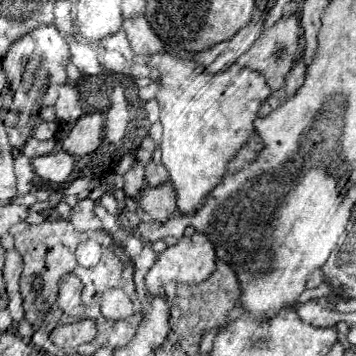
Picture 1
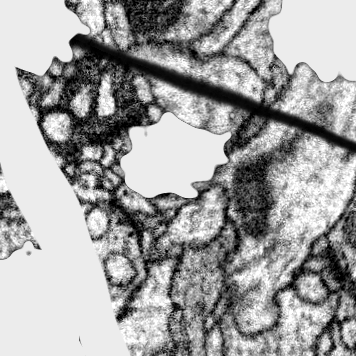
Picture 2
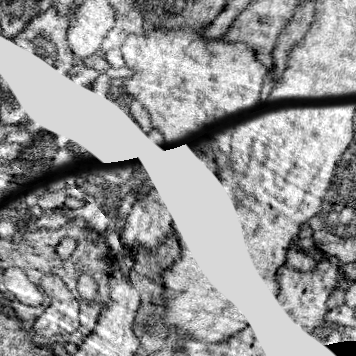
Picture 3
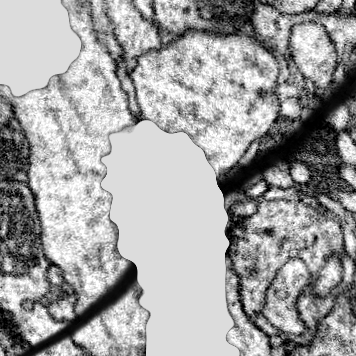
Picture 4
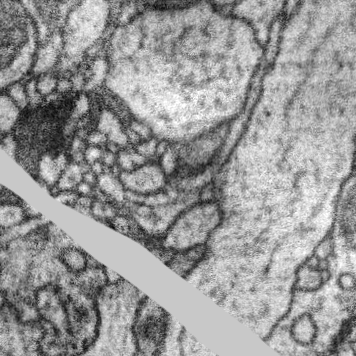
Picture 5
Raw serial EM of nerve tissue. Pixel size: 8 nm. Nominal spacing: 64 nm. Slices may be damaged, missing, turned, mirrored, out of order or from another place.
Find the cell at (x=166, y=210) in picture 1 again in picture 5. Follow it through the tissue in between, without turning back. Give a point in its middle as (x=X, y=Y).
(x=148, y=179)

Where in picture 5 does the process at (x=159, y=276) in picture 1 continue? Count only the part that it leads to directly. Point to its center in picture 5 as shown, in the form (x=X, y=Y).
(x=192, y=231)

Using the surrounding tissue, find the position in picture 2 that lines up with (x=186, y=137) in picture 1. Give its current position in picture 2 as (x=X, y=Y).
(x=199, y=106)

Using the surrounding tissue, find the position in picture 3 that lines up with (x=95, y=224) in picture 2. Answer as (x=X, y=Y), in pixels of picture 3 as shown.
(x=64, y=251)

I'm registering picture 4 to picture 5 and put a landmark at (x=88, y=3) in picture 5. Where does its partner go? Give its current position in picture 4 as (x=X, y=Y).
(x=316, y=38)

